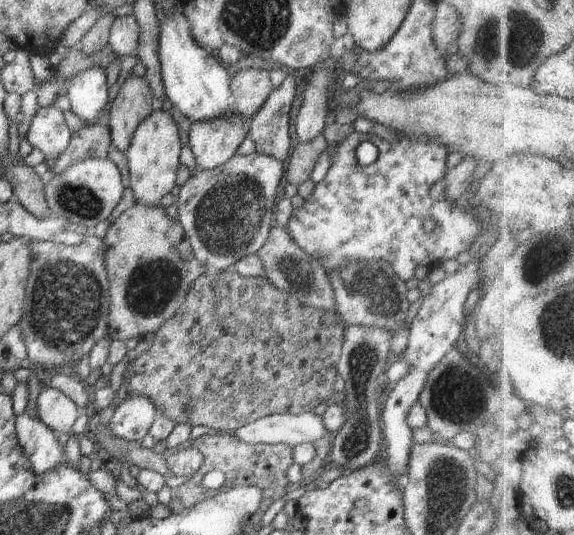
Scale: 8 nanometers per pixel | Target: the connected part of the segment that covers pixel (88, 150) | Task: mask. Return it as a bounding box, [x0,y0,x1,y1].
[51,123,112,176]

